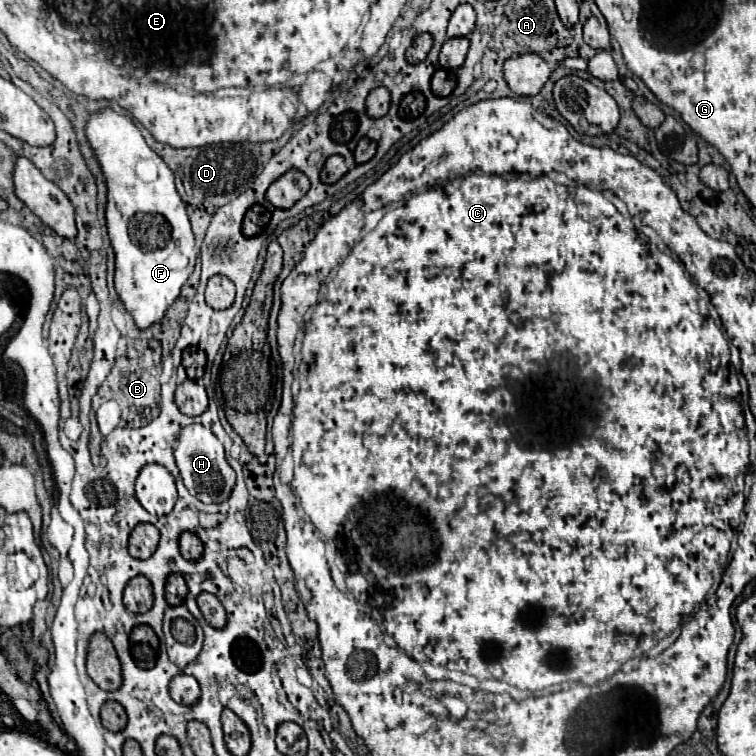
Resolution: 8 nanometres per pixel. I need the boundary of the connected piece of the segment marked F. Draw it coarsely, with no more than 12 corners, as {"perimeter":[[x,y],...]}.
{"perimeter":[[114,109],[86,135],[108,185],[116,293],[162,321],[196,249],[172,169]]}

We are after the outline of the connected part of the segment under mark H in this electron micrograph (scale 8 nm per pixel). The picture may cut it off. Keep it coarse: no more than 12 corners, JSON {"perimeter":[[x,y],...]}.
{"perimeter":[[200,423],[174,449],[190,495],[222,503],[236,473],[222,443]]}

